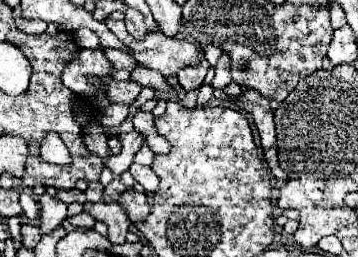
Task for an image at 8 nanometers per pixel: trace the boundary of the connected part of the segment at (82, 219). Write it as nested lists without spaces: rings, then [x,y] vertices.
[[[82,211],[82,213],[78,213],[78,215],[74,215],[74,217],[68,217],[68,223],[72,225],[72,227],[94,227],[94,219],[86,213],[86,211]]]

